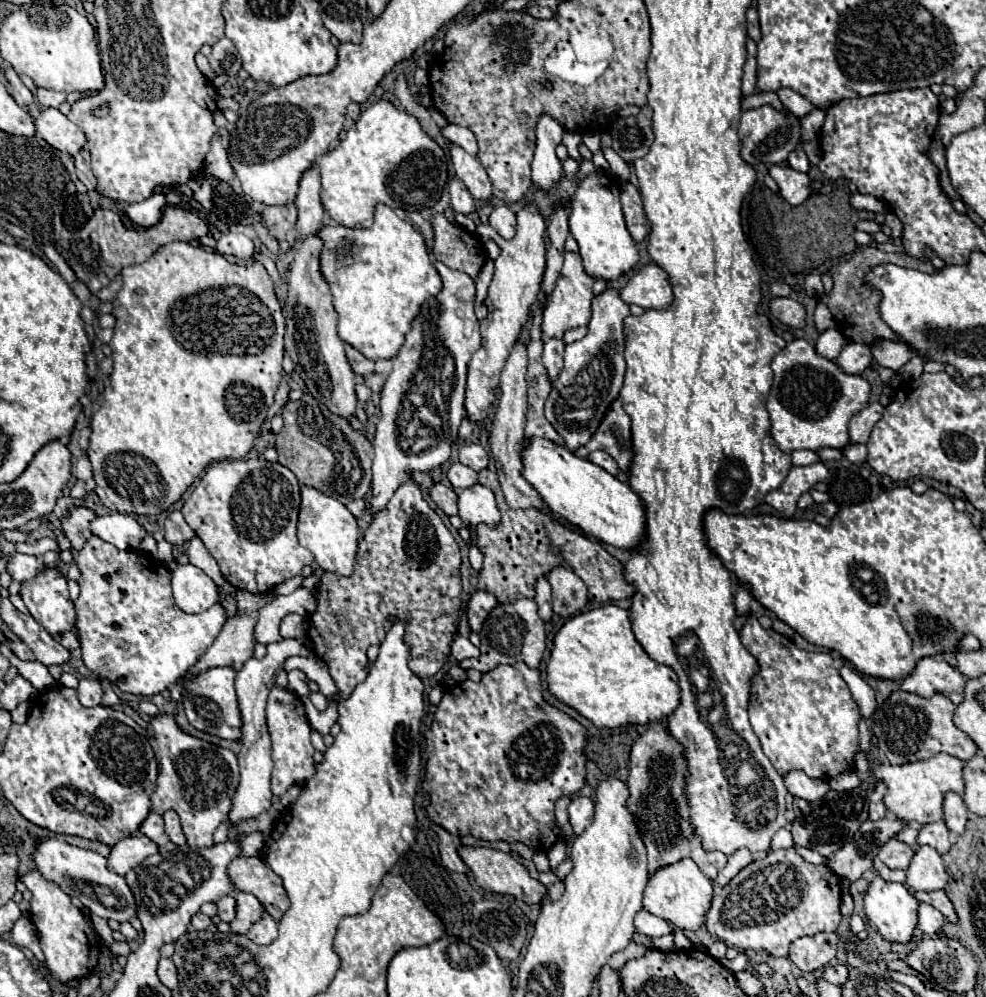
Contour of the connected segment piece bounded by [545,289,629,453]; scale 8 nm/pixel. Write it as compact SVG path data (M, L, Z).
M607 289L593 299L587 335L581 341L565 347L565 367L555 381L545 403L545 417L565 437L565 447L575 453L595 433L601 417L611 401L619 395L625 375L623 359L623 319L629 315L629 305L617 289Z

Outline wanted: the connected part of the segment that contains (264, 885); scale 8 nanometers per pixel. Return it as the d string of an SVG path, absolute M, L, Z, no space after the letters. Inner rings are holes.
M239 857L229 867L231 881L239 891L253 893L269 911L269 915L279 921L289 907L289 897L283 887L281 877L259 857Z

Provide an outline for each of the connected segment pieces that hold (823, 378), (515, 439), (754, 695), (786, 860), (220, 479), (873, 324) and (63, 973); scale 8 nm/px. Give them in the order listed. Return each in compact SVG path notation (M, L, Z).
M795 339L781 349L775 355L771 369L775 381L767 399L767 411L771 415L771 435L775 437L775 445L785 453L795 449L817 451L821 447L843 449L849 443L851 417L869 403L869 381L861 375L843 373L835 361L817 357L815 349L803 339Z
M519 341L509 355L503 371L501 371L501 399L497 413L493 417L493 427L491 427L491 455L495 459L497 475L501 489L505 493L505 501L511 509L527 509L527 507L539 507L543 511L549 511L541 499L541 495L533 489L533 485L523 477L523 461L521 461L521 451L523 451L523 429L525 429L525 413L527 413L527 385L525 385L525 371L527 371L527 349Z
M747 617L741 631L741 641L759 663L755 677L751 679L749 719L761 741L763 753L769 757L779 775L785 775L791 769L801 769L813 779L829 779L851 771L855 765L855 751L859 747L857 723L861 719L861 709L839 675L843 659L833 659L829 653L803 651L795 647L791 639L775 633L773 629L763 629L755 617Z
M781 849L761 859L755 859L745 869L741 869L727 885L715 891L711 901L711 909L707 911L707 931L729 947L737 947L743 951L757 951L773 957L787 957L787 949L793 939L799 935L815 935L819 931L835 931L841 923L839 913L841 903L841 879L831 873L827 865L807 863L795 849Z
M241 459L241 461L215 461L201 481L191 491L183 505L183 515L187 525L199 535L211 555L217 559L223 577L237 589L245 591L267 591L267 587L277 587L277 583L301 575L305 565L313 565L313 553L301 547L297 539L297 515L301 505L301 487L291 469L269 463L261 459Z
M867 245L863 249L859 249L851 259L837 263L833 267L827 269L827 273L833 277L833 289L831 293L823 293L819 297L819 303L825 303L829 307L829 311L835 317L835 323L839 327L839 331L847 337L847 341L855 341L855 343L867 343L873 345L879 339L887 339L887 341L895 341L897 333L893 333L885 321L881 319L879 313L879 303L881 303L881 291L877 291L875 287L865 283L865 275L883 263L895 263L901 267L911 267L917 271L927 271L927 273L935 273L937 269L931 263L921 263L911 259L907 253L883 253L879 251L875 245Z
M39 871L27 873L21 881L33 893L31 919L39 933L39 943L45 953L51 975L57 981L87 977L97 965L97 955L99 955L99 945L101 945L97 933L91 927L91 921L81 913L81 909L77 909L71 903L71 897L57 883L41 877Z

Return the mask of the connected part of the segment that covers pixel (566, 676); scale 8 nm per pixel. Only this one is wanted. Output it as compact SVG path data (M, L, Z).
M601 605L593 611L571 617L555 635L551 659L547 663L547 685L549 693L569 707L577 709L583 717L593 721L597 727L621 727L621 725L651 725L671 715L679 701L679 683L671 667L653 661L641 643L635 639L631 617L627 609L617 605Z

